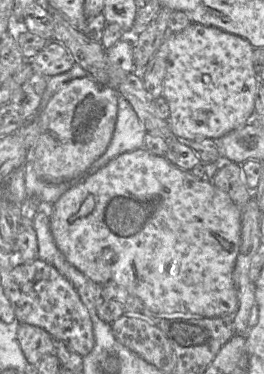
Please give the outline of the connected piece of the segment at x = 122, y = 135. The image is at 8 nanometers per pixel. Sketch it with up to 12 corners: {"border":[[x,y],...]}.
{"border":[[119,94],[117,119],[104,154],[86,170],[98,171],[122,153],[143,148],[146,133]]}

